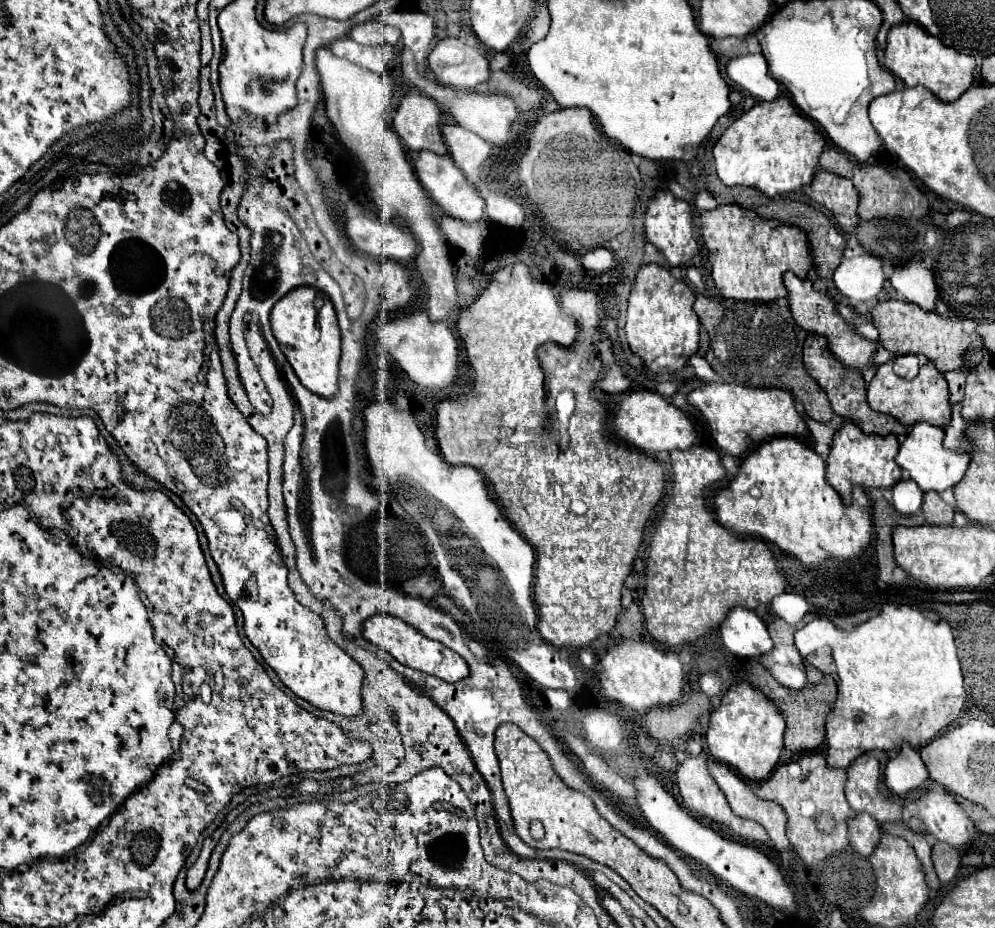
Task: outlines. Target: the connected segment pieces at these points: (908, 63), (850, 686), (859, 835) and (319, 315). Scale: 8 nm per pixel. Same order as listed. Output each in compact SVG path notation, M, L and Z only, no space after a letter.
M902 21L894 25L888 33L884 67L896 77L900 77L908 87L924 85L940 101L954 101L972 85L976 61L970 55L958 53L952 47L946 47L940 39L924 31L922 25L916 25L916 21Z
M886 605L880 615L852 633L814 619L796 631L796 647L804 659L806 653L816 651L816 667L830 673L838 685L838 699L826 719L830 767L848 767L856 757L874 749L898 751L904 743L918 747L956 721L966 703L950 625L934 623L908 605Z
M856 813L848 819L848 837L856 853L868 857L880 841L880 825L868 813Z
M300 287L284 295L272 307L272 331L282 353L298 375L300 383L318 397L334 397L338 393L338 361L340 361L340 329L332 301L314 287Z

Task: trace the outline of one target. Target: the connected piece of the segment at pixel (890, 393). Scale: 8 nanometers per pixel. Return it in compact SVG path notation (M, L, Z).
M884 363L868 385L868 405L874 411L896 417L904 427L912 427L918 421L926 421L926 423L932 423L942 429L950 423L950 407L952 407L948 383L942 377L942 373L936 371L936 367L932 363L920 365L918 375L910 381L898 377L892 371L892 363Z

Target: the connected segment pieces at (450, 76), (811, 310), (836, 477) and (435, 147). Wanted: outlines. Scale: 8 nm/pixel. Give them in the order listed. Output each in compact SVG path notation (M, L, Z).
M442 39L428 55L428 65L438 83L452 89L472 89L490 75L488 61L480 53L484 49L470 47L458 39Z
M786 273L784 275L784 285L788 289L788 305L790 305L790 311L796 319L796 323L808 331L808 333L814 333L814 335L820 335L820 337L826 337L830 349L834 351L834 355L848 367L852 369L864 369L870 359L872 359L872 353L876 351L876 343L864 339L862 335L858 335L854 329L848 329L848 325L844 325L844 319L842 315L838 313L834 301L830 299L830 295L826 293L820 293L814 289L814 283L810 279L800 279L796 277L794 273Z
M846 421L834 433L834 441L830 445L830 453L826 459L826 481L844 497L846 503L850 503L852 485L862 485L866 489L892 487L900 481L900 467L894 461L898 447L900 443L896 435L866 435L858 429L856 423Z
M408 93L400 101L392 123L400 141L410 151L432 151L436 155L444 155L448 151L442 141L440 125L440 107L436 101L420 93Z

